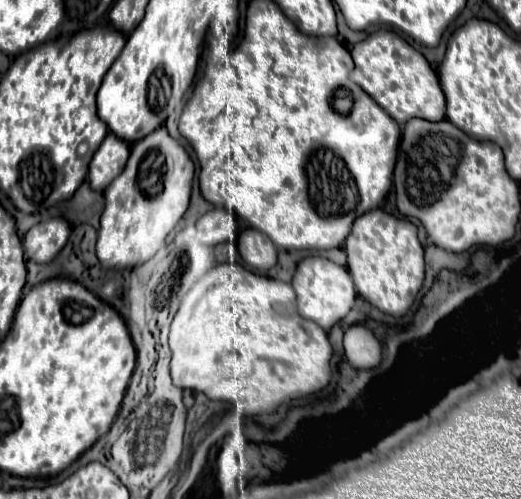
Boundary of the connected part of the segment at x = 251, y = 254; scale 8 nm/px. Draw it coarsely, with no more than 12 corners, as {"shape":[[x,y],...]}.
{"shape":[[245,228],[237,248],[253,270],[277,264],[277,248],[259,230]]}

